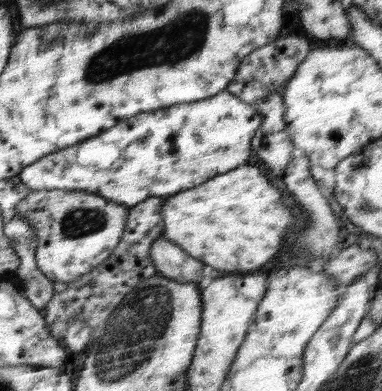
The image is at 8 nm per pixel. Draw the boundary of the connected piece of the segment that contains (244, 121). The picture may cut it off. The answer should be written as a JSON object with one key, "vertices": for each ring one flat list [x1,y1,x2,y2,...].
{"vertices":[[228,89,209,100,175,105,175,109,161,109,159,113,142,113,139,117,122,121,97,137,81,144,43,157,27,167,20,175,23,183,33,190,85,191,131,207,142,204,151,197,175,196,233,172,242,167,251,157,255,131,262,125,263,117,254,105,243,101]]}

